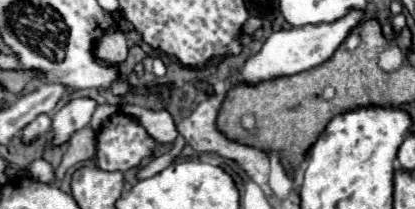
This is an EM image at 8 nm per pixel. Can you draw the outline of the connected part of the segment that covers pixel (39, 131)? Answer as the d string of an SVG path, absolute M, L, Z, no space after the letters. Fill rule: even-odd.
M39 115L37 119L33 119L23 131L21 131L21 141L25 143L25 145L29 145L29 143L33 143L37 137L41 137L41 135L45 135L45 133L49 133L51 131L51 117L49 115Z

